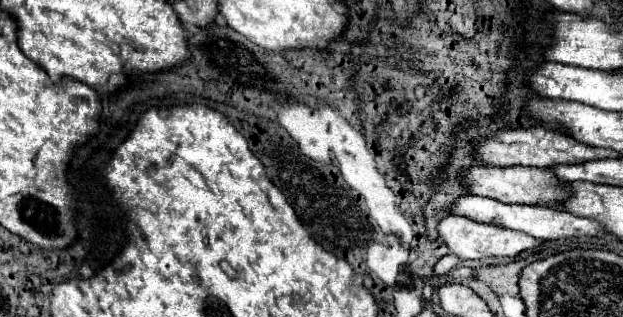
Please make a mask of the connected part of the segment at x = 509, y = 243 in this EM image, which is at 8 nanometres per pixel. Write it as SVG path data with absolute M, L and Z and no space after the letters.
M448 215L438 221L438 235L444 237L446 247L464 261L466 259L482 259L482 257L516 257L522 251L532 249L542 243L542 241L538 241L526 233L520 233L520 231L510 231L510 229L488 225L488 223L476 223L466 217L454 217L454 215Z

